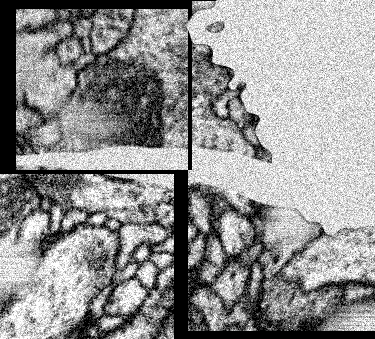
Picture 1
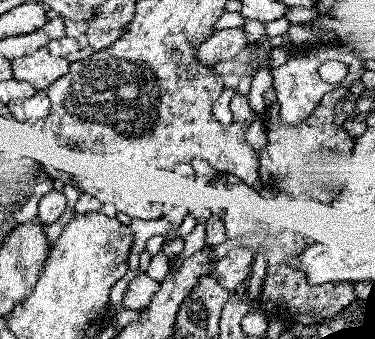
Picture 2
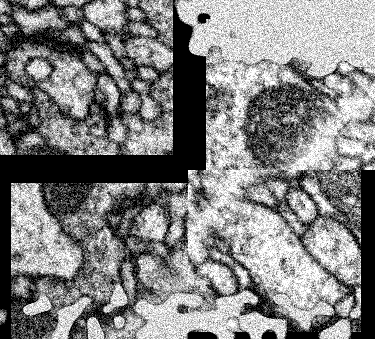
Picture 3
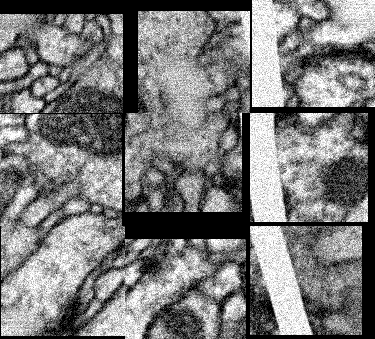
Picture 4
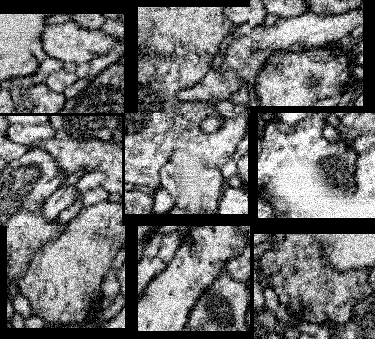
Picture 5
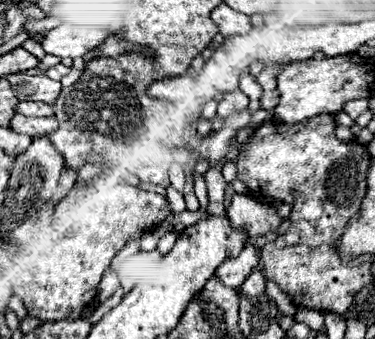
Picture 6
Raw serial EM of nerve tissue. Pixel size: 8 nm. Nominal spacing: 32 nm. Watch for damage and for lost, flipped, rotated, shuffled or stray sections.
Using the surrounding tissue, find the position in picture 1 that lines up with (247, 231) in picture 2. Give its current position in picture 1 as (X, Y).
(242, 249)

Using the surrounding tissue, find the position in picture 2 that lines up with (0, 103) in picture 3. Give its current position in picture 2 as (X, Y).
(370, 105)

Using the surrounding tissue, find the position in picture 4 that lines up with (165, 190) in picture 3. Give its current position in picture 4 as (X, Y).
(204, 172)

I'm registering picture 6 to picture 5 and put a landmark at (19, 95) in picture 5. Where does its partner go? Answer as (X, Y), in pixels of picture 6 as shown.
(19, 84)

